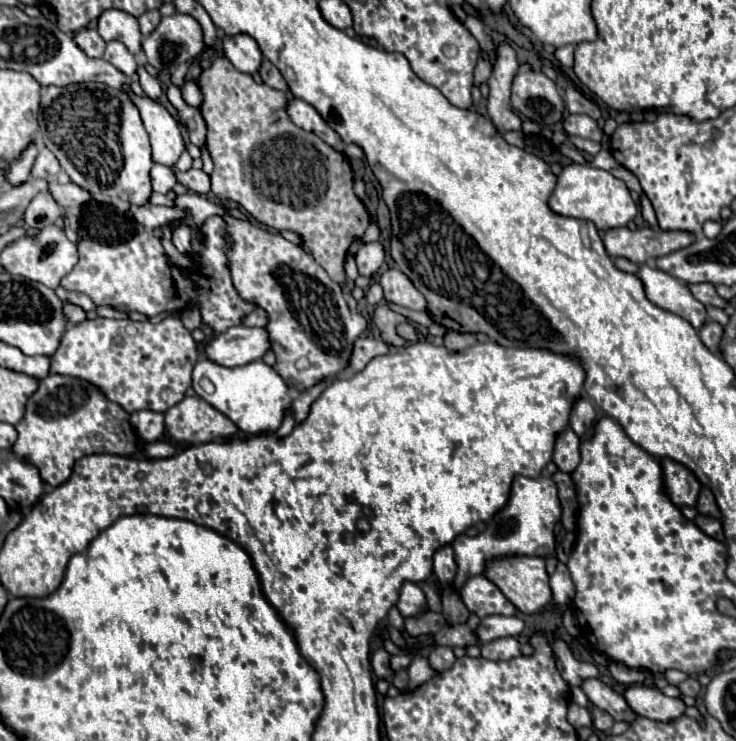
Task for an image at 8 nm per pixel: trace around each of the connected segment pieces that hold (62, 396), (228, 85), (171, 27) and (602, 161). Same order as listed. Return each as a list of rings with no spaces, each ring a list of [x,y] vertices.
[[[49,375],[39,381],[37,391],[25,405],[23,419],[15,425],[19,437],[11,451],[25,463],[39,469],[45,485],[59,487],[73,471],[77,459],[93,453],[133,455],[137,437],[129,423],[129,413],[117,409],[91,383],[65,375]]]
[[[217,57],[209,69],[201,71],[195,81],[203,93],[199,107],[207,123],[207,149],[213,157],[215,169],[211,173],[211,191],[223,201],[237,201],[255,221],[277,229],[293,231],[303,237],[315,261],[337,283],[345,283],[345,253],[353,241],[361,239],[369,227],[369,213],[353,193],[353,173],[343,153],[321,141],[315,133],[303,131],[289,121],[285,113],[287,97],[265,83],[257,83],[251,75],[237,71],[227,57]]]
[[[183,13],[163,17],[159,27],[143,39],[143,51],[155,69],[169,69],[197,57],[205,49],[201,25]]]
[[[602,149],[591,162],[587,163],[590,166],[611,171],[618,166],[610,150]]]

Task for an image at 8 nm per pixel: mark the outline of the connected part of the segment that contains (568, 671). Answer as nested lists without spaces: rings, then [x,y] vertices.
[[[555,639],[555,643],[553,643],[553,653],[555,653],[557,669],[559,669],[561,677],[563,677],[571,687],[579,687],[585,679],[597,677],[595,665],[593,665],[593,671],[591,671],[589,665],[579,663],[579,661],[571,655],[569,647],[567,647],[561,639]]]

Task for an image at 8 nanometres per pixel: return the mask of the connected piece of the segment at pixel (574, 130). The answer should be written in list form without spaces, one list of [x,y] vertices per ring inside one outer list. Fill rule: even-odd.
[[[567,115],[561,121],[565,133],[569,135],[577,135],[583,139],[591,139],[591,141],[601,141],[601,129],[597,127],[597,123],[589,117],[589,115]]]

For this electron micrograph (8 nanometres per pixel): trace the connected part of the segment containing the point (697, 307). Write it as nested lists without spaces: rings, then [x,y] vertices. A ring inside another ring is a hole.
[[[641,265],[635,275],[643,283],[645,295],[651,303],[687,319],[695,329],[701,327],[701,321],[707,317],[705,305],[689,293],[689,287],[683,281],[649,265]]]

